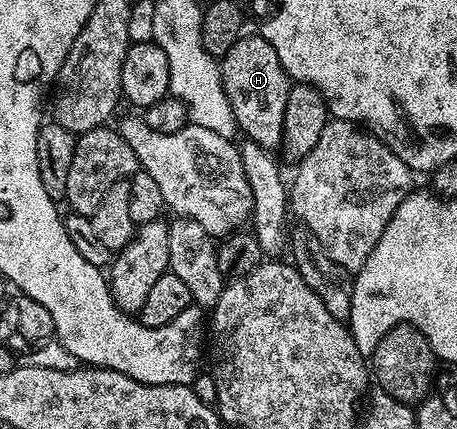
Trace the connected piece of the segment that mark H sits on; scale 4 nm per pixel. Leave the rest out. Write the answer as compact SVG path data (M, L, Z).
M259 35L248 36L238 38L234 47L230 47L230 51L226 51L220 61L222 87L226 91L226 99L230 99L239 132L264 149L276 151L281 148L280 140L284 130L282 119L286 115L290 78L278 59L278 51L270 47L266 38Z

